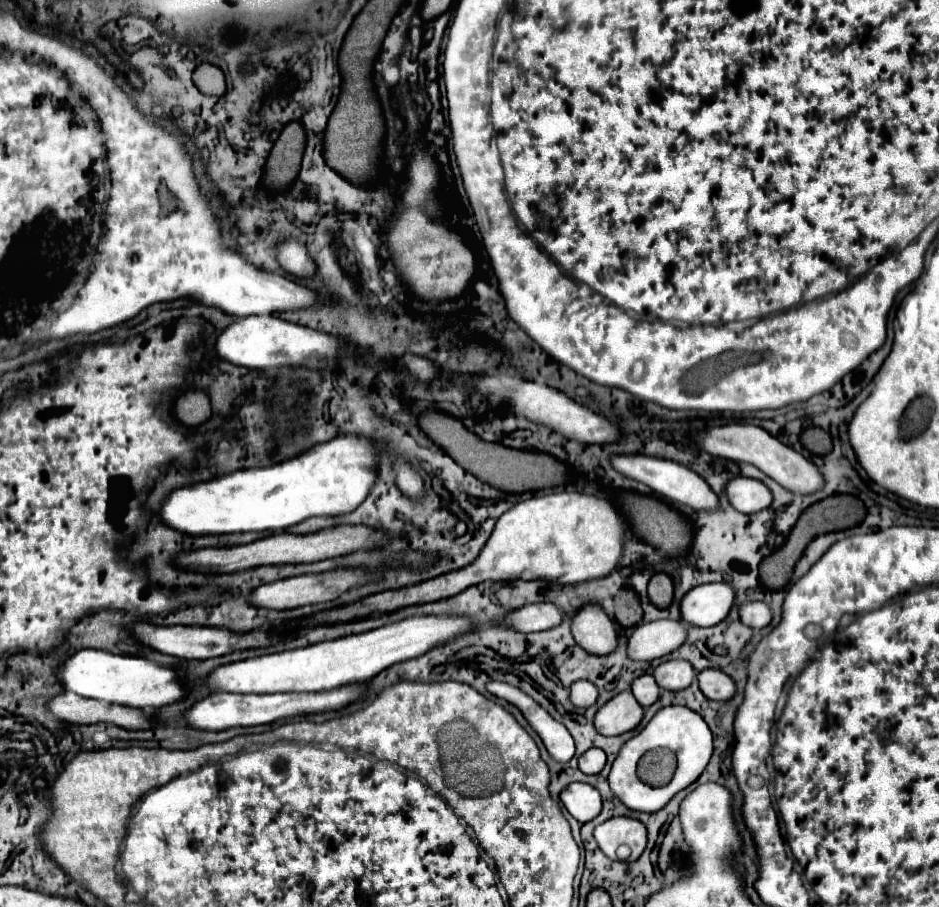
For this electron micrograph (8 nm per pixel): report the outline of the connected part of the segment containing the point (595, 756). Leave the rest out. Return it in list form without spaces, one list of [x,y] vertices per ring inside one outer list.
[[[591,748],[579,756],[579,770],[585,774],[599,774],[605,766],[605,752],[601,748]]]

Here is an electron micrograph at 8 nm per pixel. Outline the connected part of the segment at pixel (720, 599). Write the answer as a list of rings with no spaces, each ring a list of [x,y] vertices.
[[[701,584],[681,600],[681,616],[693,626],[715,626],[727,618],[733,602],[735,590],[731,584]]]

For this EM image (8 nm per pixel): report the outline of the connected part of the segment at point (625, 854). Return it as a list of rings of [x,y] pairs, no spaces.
[[[611,818],[595,828],[595,840],[613,861],[635,862],[647,844],[647,830],[633,818]]]

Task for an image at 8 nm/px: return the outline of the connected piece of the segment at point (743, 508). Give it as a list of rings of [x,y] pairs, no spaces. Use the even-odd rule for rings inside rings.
[[[745,476],[733,478],[727,484],[725,494],[731,506],[743,514],[755,514],[763,508],[769,508],[773,502],[771,490],[763,482],[755,478],[745,478]]]

